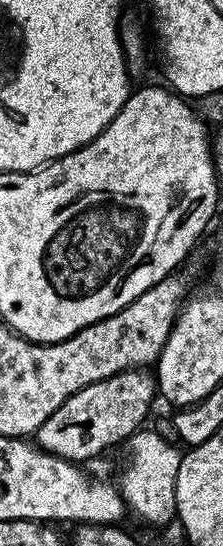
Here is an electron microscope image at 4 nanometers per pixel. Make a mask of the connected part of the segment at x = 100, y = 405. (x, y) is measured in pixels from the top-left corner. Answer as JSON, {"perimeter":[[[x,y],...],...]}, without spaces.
{"perimeter":[[[128,369],[107,379],[99,379],[99,383],[91,383],[65,400],[63,407],[59,407],[59,411],[55,411],[51,419],[47,419],[47,423],[37,429],[36,444],[49,453],[62,457],[64,461],[86,463],[92,457],[99,456],[104,449],[109,449],[120,441],[121,444],[128,442],[146,424],[153,397],[155,401],[157,396],[154,374],[145,369]]]}

